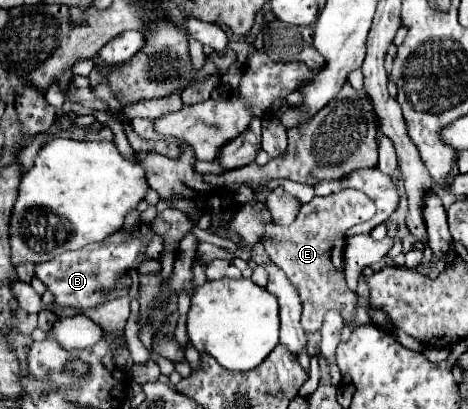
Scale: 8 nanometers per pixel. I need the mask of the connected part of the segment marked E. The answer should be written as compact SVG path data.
M344 189L328 197L314 197L296 215L290 227L280 227L274 221L262 221L262 245L270 257L296 287L302 299L302 329L316 333L322 329L324 315L330 309L342 313L344 323L354 321L356 293L348 289L344 277L344 247L346 231L376 213L374 203L356 189Z

